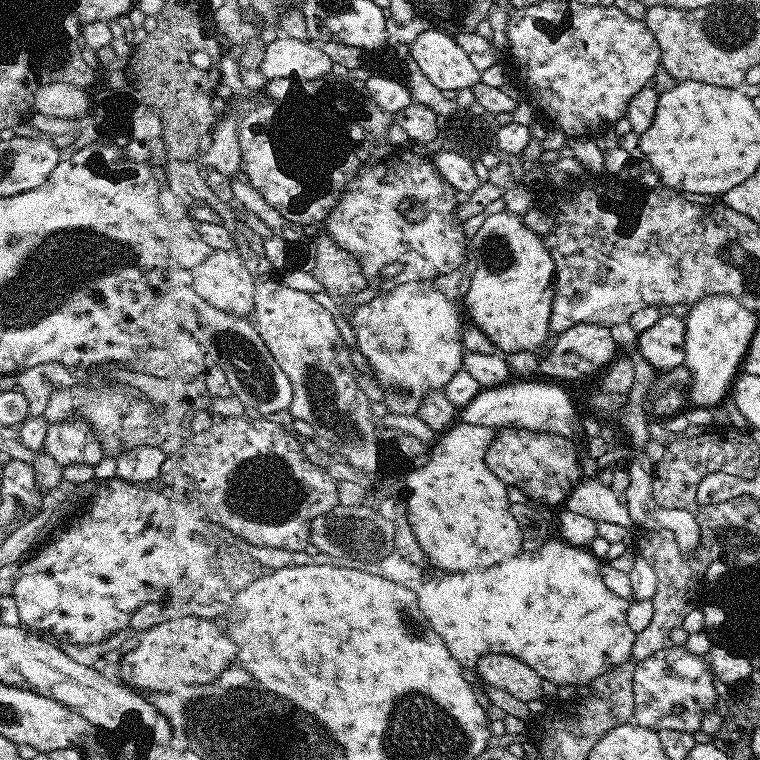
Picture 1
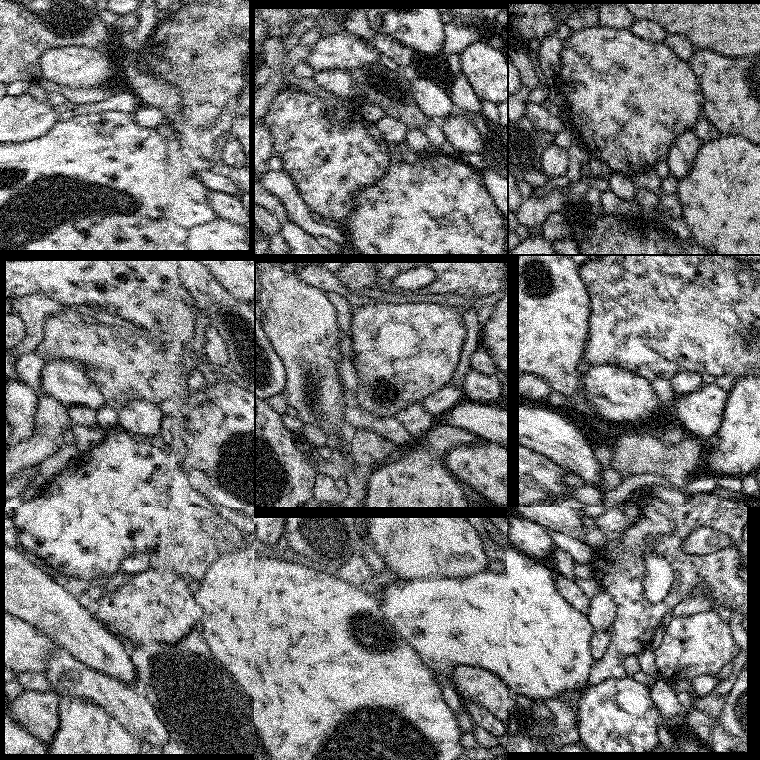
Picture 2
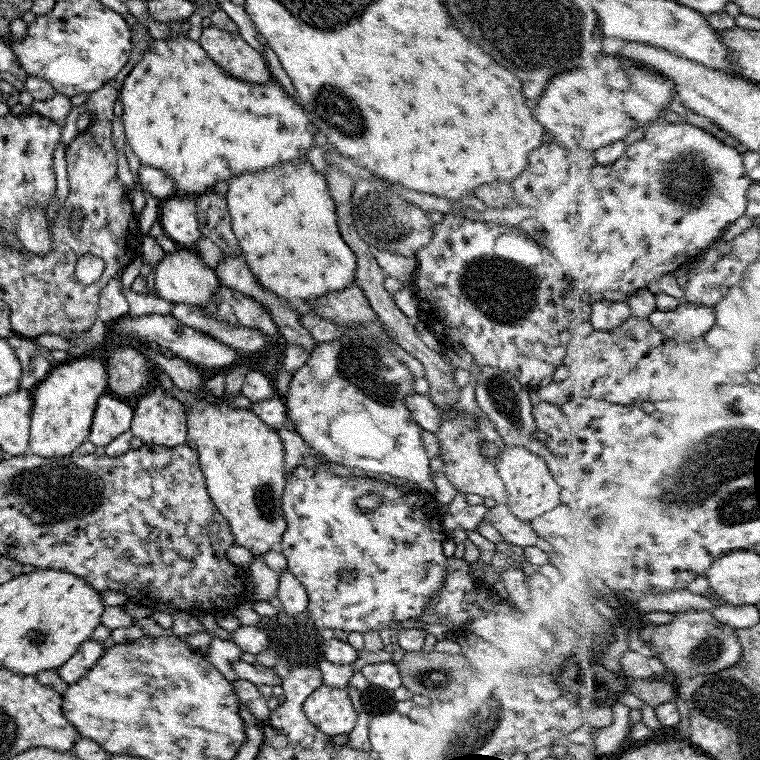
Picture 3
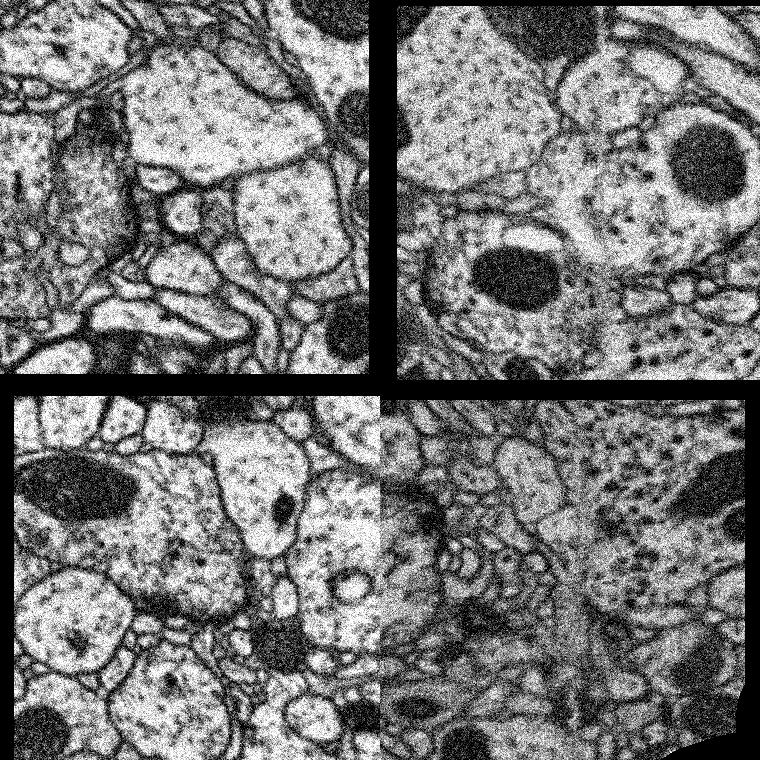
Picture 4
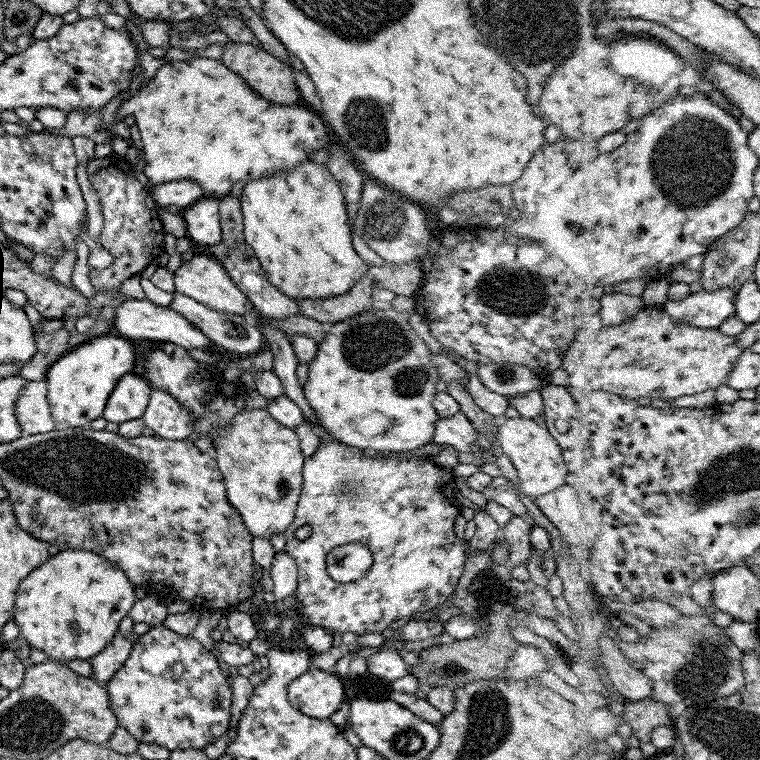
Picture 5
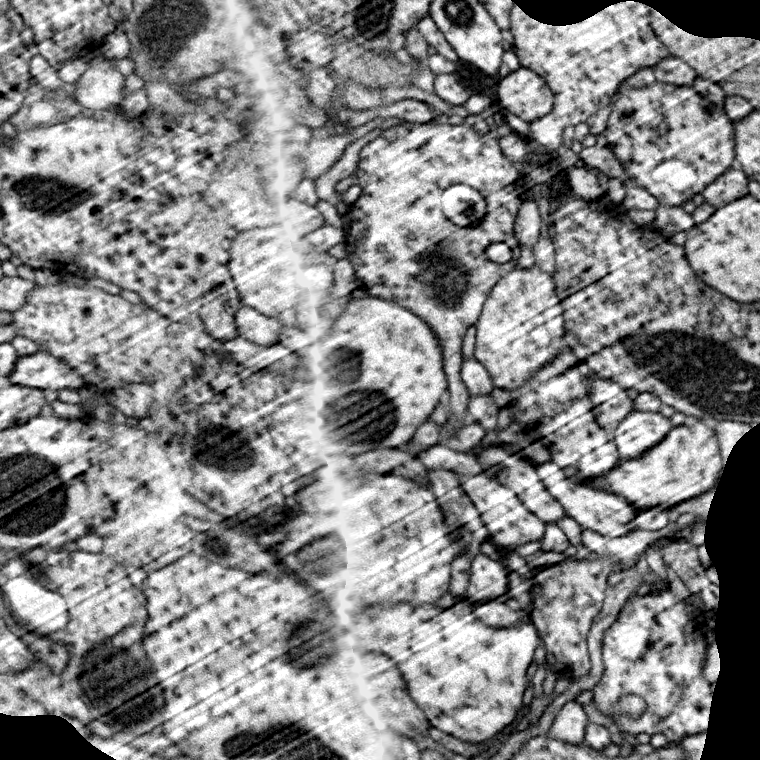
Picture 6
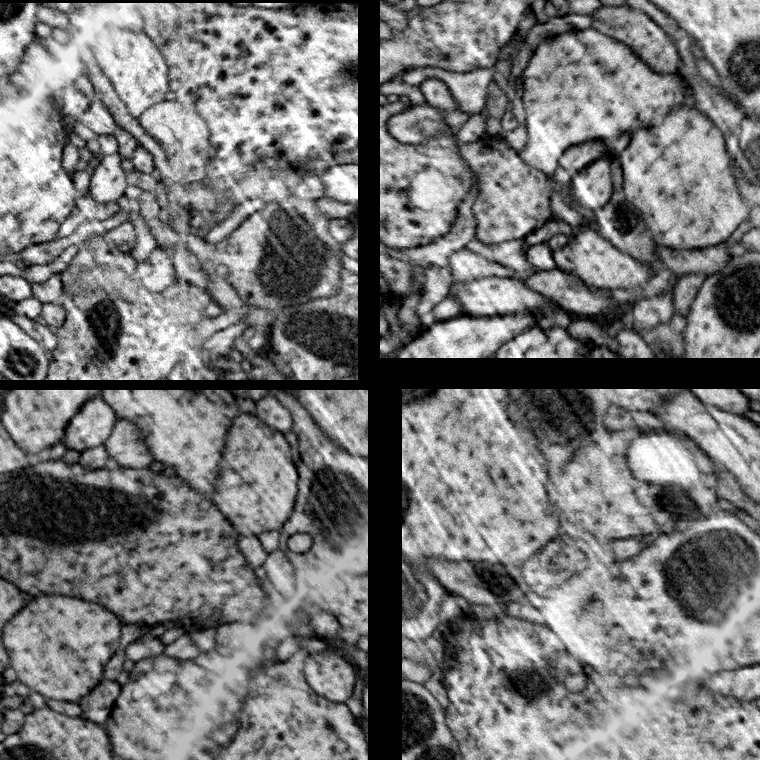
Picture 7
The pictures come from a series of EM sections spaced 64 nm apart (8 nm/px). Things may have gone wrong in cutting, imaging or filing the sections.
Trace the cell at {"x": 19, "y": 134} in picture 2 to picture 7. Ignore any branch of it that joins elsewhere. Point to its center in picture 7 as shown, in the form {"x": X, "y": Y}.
{"x": 350, "y": 182}

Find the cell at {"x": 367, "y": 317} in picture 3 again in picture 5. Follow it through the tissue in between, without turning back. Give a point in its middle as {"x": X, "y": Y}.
{"x": 327, "y": 311}

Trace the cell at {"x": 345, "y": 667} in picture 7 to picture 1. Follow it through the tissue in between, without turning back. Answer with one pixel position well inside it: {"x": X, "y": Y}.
{"x": 446, "y": 65}

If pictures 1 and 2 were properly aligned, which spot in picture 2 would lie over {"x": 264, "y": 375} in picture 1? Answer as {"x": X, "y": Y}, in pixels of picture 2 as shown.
{"x": 261, "y": 358}

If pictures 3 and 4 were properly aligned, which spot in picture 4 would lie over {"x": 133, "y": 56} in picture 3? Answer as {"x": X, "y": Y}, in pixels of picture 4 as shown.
{"x": 136, "y": 60}

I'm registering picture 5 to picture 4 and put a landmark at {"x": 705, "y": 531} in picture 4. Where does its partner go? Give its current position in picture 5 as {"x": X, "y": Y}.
{"x": 703, "y": 530}

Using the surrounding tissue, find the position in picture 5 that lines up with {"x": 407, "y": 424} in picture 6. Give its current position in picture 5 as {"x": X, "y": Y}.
{"x": 331, "y": 347}

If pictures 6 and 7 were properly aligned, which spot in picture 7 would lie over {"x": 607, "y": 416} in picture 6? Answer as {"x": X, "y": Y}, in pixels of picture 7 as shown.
{"x": 129, "y": 429}

